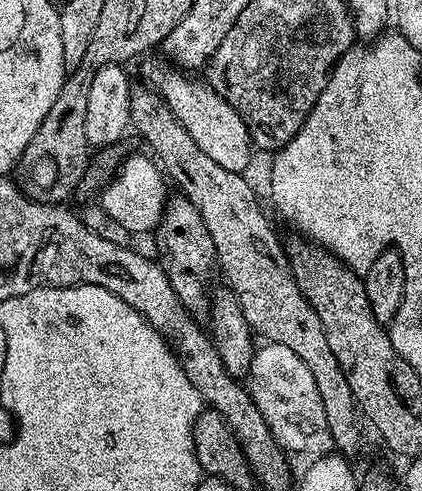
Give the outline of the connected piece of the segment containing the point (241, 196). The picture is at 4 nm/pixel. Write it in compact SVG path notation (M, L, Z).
M149 85L131 86L130 88L130 127L142 134L142 139L151 147L153 158L159 167L168 176L169 182L174 183L181 194L186 195L192 201L192 205L198 207L200 217L212 237L214 257L220 268L220 275L226 278L225 286L236 297L244 317L248 321L251 332L257 333L265 342L284 345L308 365L312 377L316 380L316 389L320 392L320 401L324 401L324 417L326 418L326 430L328 439L335 443L337 450L347 457L354 457L358 446L362 443L362 431L358 428L360 412L358 404L354 402L354 394L348 385L348 377L344 377L344 369L340 369L340 361L336 361L332 349L328 346L328 337L324 325L320 325L320 317L316 317L316 309L312 309L310 302L300 293L300 285L296 285L296 277L292 277L290 268L290 256L287 248L282 247L274 227L270 224L268 216L262 212L260 204L254 200L254 191L245 178L245 174L237 171L223 169L216 165L192 137L188 137L188 129L176 121L172 109L168 109L166 102L159 97L157 91Z

